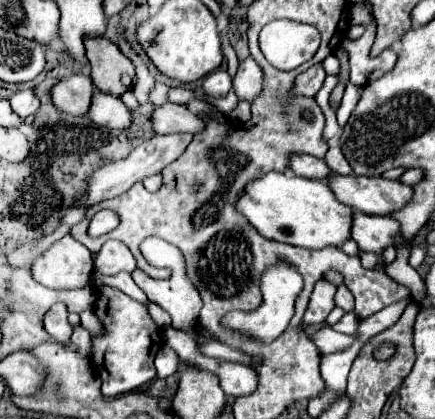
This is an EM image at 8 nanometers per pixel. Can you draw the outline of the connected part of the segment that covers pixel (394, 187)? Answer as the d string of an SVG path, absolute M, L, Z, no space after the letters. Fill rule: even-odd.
M332 173L326 183L340 203L368 215L390 215L402 209L412 197L412 187L382 177Z

